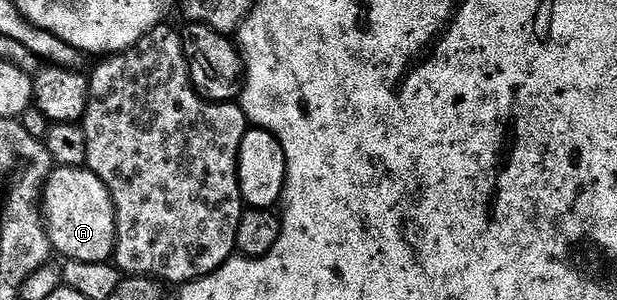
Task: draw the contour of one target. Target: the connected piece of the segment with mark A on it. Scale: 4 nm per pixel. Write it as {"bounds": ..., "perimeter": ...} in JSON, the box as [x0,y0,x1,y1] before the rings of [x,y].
{"bounds":[43,166,117,262],"perimeter":[[[57,166],[46,178],[43,187],[43,225],[49,236],[49,245],[62,254],[62,259],[74,262],[109,262],[117,243],[117,210],[109,189],[92,174],[80,166]]]}

